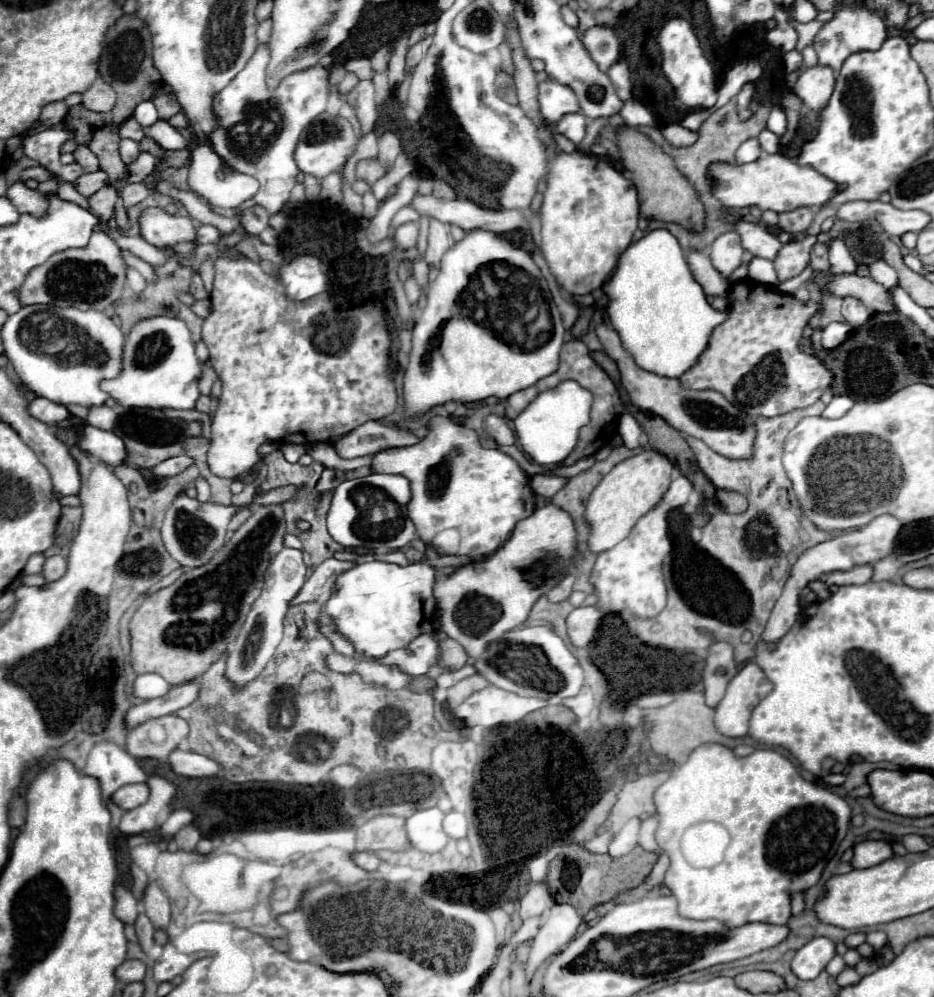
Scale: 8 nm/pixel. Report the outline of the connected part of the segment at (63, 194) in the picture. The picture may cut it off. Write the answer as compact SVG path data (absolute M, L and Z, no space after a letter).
M53 175L53 179L59 183L59 189L57 189L59 199L69 201L69 203L75 203L75 205L79 205L79 207L83 207L83 209L87 209L87 211L93 213L93 209L89 207L87 199L85 199L81 193L77 193L77 189L75 189L71 183L67 183L67 181L63 181L63 179L59 179L59 177L55 177L55 175Z

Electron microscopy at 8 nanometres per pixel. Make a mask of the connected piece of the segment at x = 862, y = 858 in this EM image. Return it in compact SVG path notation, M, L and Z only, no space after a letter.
M861 841L853 847L851 867L853 869L867 869L867 867L883 863L891 855L893 855L893 851L887 841Z

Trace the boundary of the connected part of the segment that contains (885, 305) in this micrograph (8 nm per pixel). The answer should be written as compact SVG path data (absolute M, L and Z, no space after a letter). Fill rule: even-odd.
M829 275L829 291L835 295L835 287L839 289L839 297L853 295L865 303L871 313L891 313L895 311L893 295L883 285L875 283L871 277L857 275Z

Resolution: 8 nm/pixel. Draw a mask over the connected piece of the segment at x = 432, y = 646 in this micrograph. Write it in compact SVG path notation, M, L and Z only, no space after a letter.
M423 633L423 635L415 637L403 649L389 651L387 655L383 655L379 659L375 659L375 657L369 657L369 659L383 663L383 665L395 665L405 675L417 677L417 675L425 675L431 665L439 663L439 647L437 647L437 639L433 635Z

